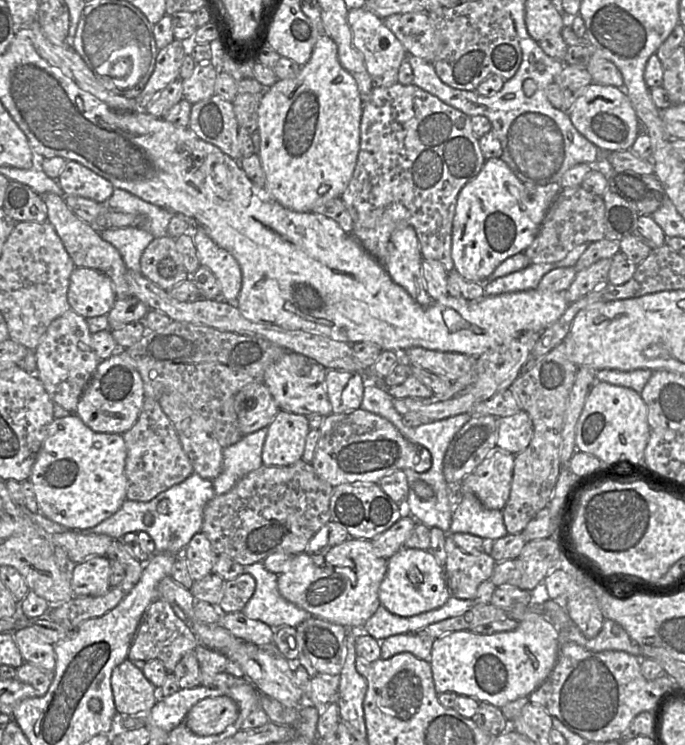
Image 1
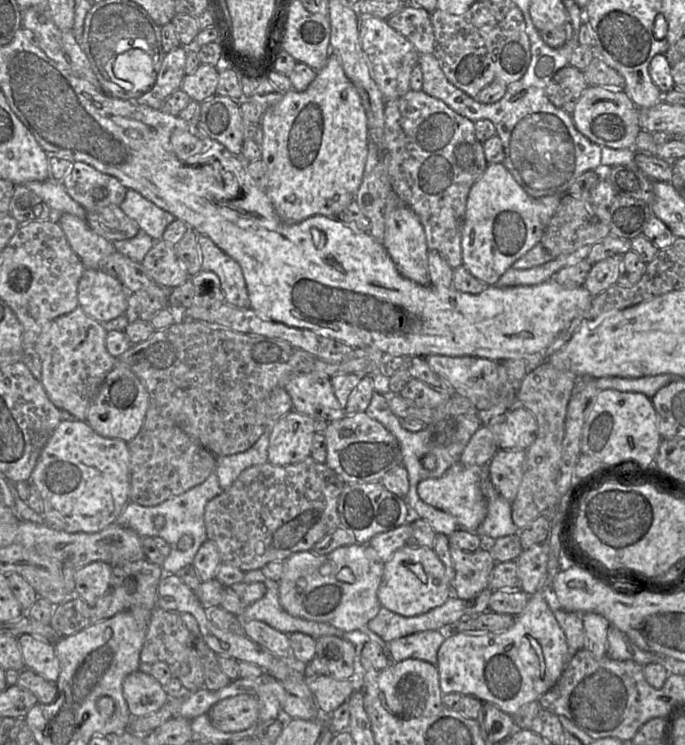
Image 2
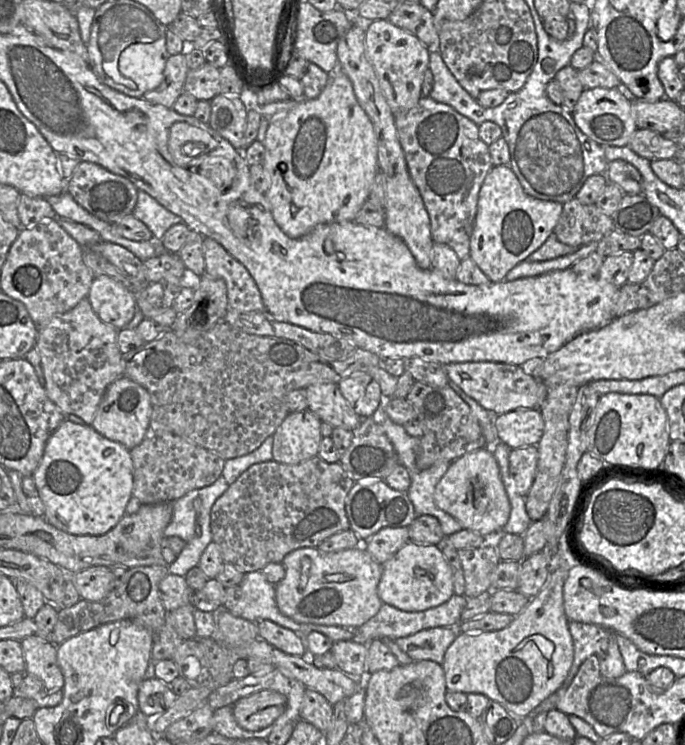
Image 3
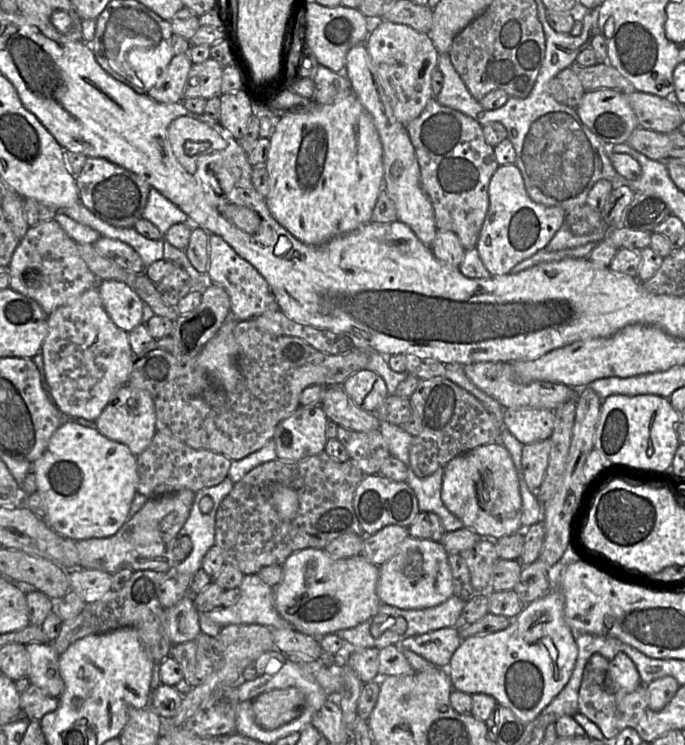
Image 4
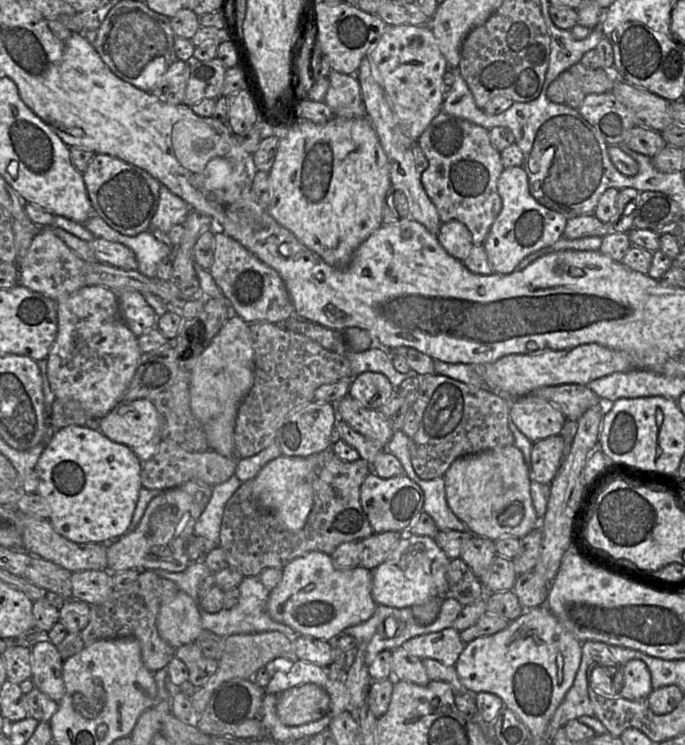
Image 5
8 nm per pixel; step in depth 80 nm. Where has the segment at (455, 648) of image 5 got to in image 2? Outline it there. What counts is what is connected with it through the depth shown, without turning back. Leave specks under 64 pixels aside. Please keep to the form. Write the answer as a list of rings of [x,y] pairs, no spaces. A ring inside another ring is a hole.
[[[425,630],[388,642],[392,661],[419,659],[436,665],[437,653],[446,638],[444,630]]]

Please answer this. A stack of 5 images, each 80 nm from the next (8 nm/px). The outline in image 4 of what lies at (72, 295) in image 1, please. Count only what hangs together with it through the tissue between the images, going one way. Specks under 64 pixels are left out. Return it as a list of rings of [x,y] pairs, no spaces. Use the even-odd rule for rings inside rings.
[[[99,280],[99,294],[107,314],[117,327],[127,332],[142,323],[143,300],[125,283]]]

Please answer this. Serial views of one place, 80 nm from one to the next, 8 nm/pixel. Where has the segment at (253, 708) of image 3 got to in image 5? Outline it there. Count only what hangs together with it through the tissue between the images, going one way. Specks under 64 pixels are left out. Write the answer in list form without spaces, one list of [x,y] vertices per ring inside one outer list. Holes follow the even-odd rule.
[[[302,684],[278,695],[276,713],[288,726],[303,725],[320,720],[330,706],[328,693],[316,684]]]

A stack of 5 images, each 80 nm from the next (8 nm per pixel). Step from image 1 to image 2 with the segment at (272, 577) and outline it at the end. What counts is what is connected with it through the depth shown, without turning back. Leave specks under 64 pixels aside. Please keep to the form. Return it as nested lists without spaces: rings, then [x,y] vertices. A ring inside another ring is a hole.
[[[261,569],[244,572],[243,582],[261,582],[266,591],[260,599],[244,609],[242,619],[259,620],[287,634],[302,632],[314,638],[327,635],[347,637],[345,632],[332,625],[295,617],[286,612],[279,602],[278,582],[267,578]]]

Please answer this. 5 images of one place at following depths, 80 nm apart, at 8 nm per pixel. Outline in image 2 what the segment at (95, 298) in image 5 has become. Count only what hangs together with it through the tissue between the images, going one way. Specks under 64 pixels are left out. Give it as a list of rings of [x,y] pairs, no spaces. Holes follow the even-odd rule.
[[[80,307],[47,325],[34,348],[41,362],[41,384],[50,401],[79,420],[86,420],[90,403],[117,363],[106,348],[108,331]]]

